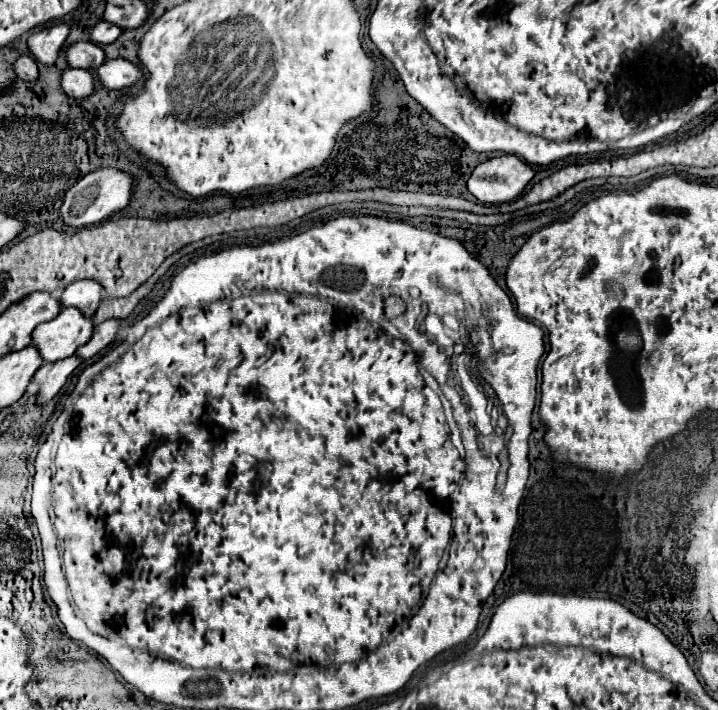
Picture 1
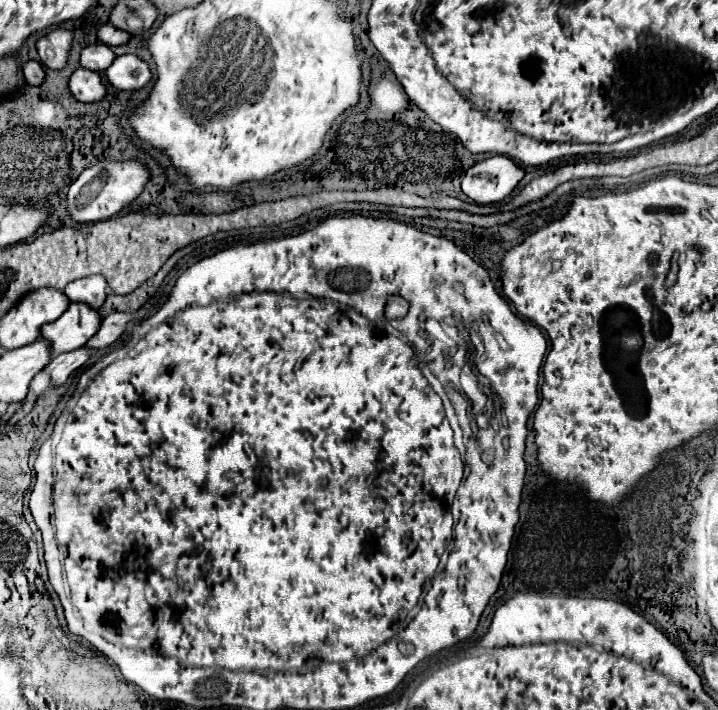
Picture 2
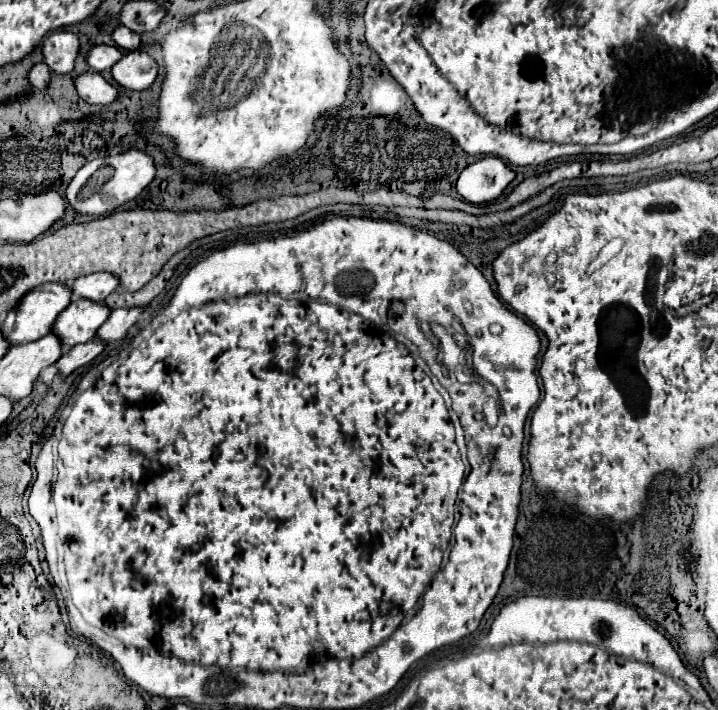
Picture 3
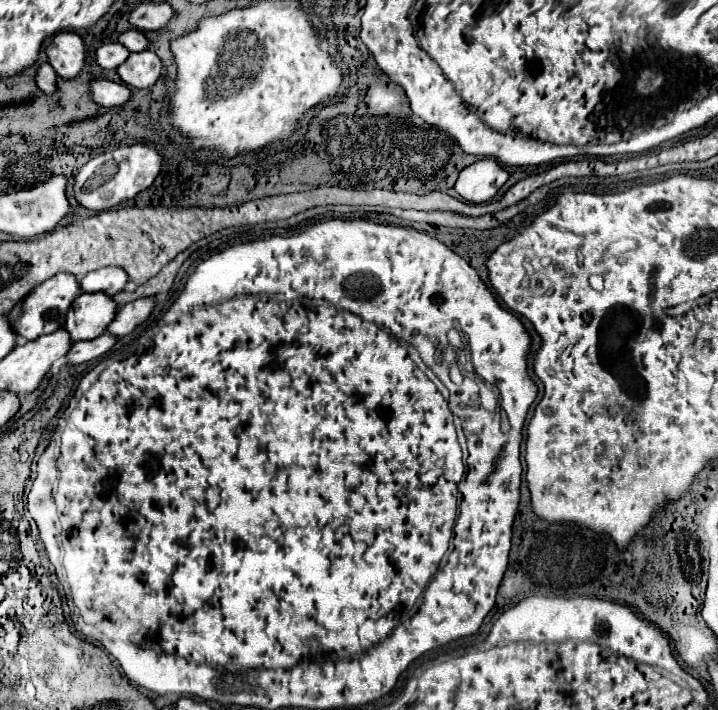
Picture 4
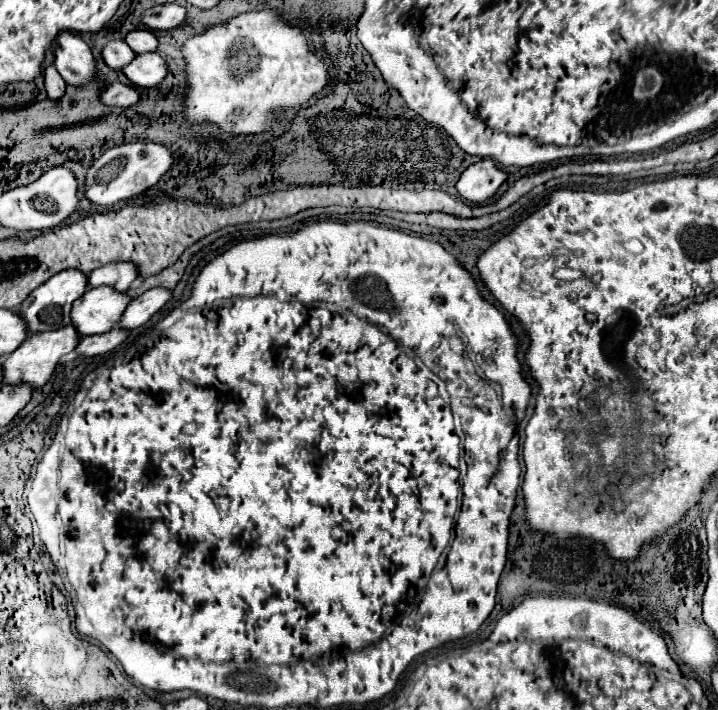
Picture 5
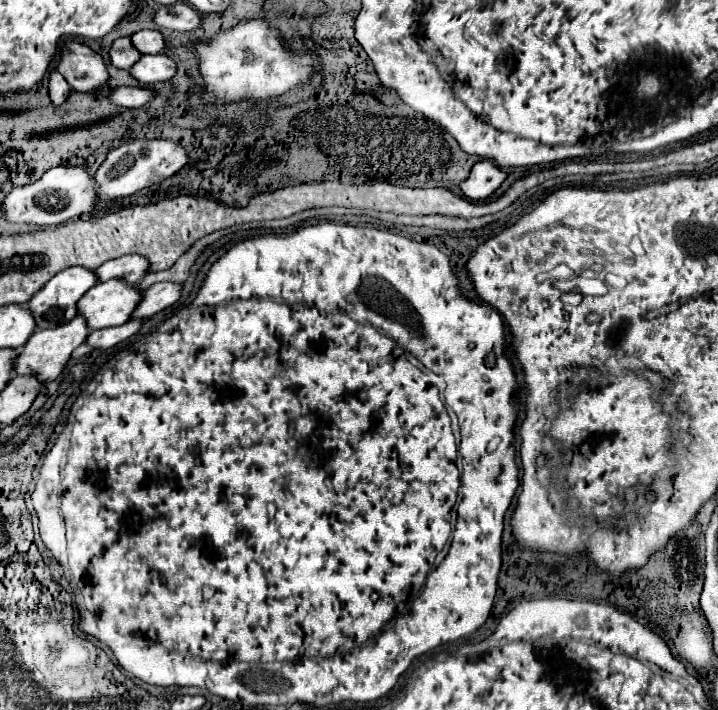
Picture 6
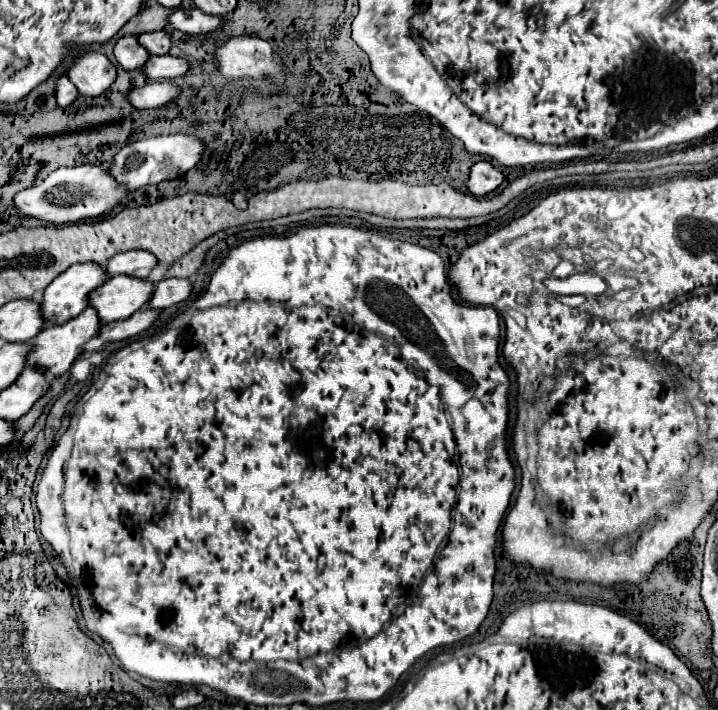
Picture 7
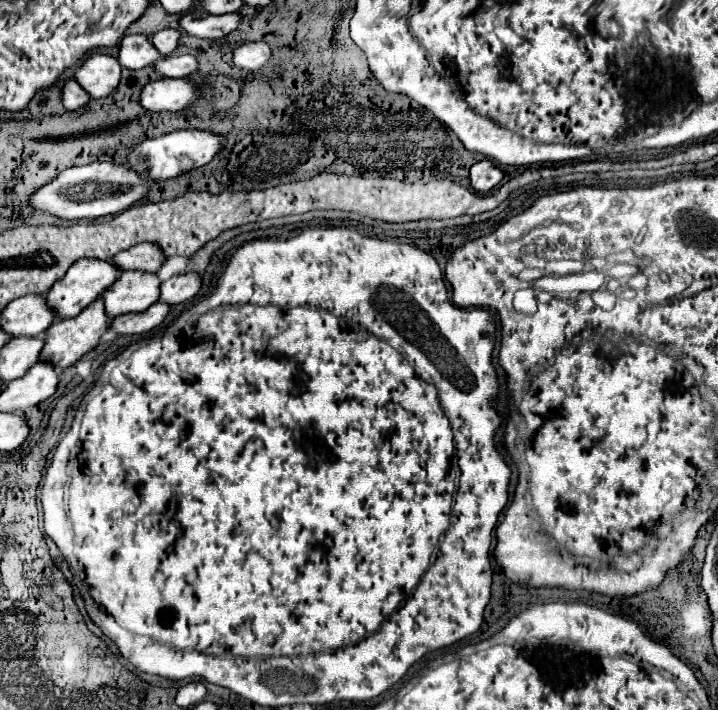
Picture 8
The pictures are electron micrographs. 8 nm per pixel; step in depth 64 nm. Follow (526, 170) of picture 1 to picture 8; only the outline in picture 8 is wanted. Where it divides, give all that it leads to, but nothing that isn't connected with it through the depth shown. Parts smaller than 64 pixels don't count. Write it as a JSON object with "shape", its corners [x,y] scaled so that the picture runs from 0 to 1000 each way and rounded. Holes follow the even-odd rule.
{"shape":[[[682,225],[663,228],[655,237],[655,256],[657,256],[657,265],[666,270],[685,268],[696,254],[699,254],[699,239],[691,237]]]}

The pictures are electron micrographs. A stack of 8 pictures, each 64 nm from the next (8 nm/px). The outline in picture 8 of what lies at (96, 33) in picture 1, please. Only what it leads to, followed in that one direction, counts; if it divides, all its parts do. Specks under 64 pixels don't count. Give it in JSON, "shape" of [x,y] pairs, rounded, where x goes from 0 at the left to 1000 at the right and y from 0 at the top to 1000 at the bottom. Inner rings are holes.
{"shape":[[[242,39],[223,42],[220,48],[212,51],[212,62],[223,70],[226,79],[237,79],[248,68],[248,59],[251,59],[251,42]]]}

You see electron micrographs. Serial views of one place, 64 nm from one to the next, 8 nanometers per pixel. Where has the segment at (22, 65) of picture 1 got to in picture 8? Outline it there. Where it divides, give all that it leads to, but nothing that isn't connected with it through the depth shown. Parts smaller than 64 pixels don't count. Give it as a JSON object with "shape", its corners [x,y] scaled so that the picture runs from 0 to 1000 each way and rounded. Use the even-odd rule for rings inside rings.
{"shape":[[[92,113],[86,130],[89,130],[89,152],[92,155],[109,155],[128,141],[123,132],[117,132],[117,127],[111,124],[111,118],[106,118],[106,113]]]}

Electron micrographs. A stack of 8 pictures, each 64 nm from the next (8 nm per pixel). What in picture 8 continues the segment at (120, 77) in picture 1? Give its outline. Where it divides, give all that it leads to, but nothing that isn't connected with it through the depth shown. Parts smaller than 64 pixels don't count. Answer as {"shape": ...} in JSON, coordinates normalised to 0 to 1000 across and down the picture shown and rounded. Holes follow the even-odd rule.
{"shape":[[[237,79],[237,82],[226,82],[217,90],[217,99],[223,107],[234,107],[234,110],[259,110],[267,101],[276,99],[276,85],[273,79]]]}

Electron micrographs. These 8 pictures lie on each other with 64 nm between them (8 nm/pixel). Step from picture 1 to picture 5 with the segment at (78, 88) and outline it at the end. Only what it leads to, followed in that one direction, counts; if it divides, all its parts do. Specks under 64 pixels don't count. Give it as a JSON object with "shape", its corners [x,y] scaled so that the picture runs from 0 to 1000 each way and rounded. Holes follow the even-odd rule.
{"shape":[[[167,115],[153,118],[145,130],[142,130],[142,144],[150,149],[167,149],[167,152],[178,152],[187,149],[195,141],[195,130],[187,121],[175,121]]]}

